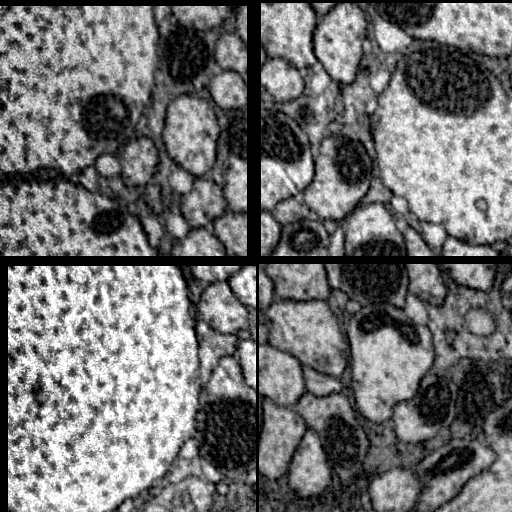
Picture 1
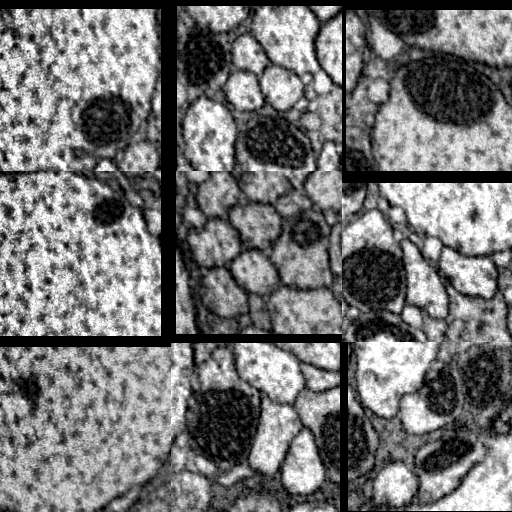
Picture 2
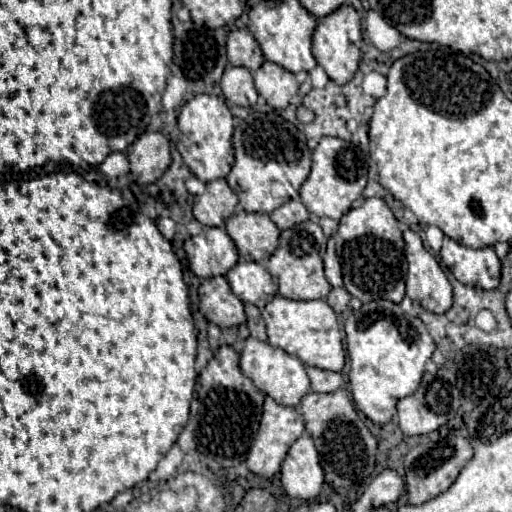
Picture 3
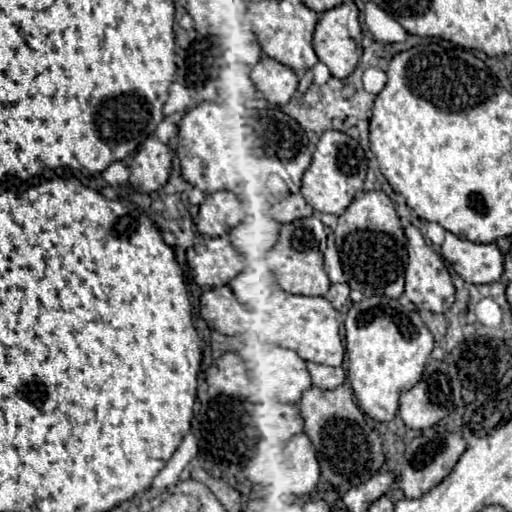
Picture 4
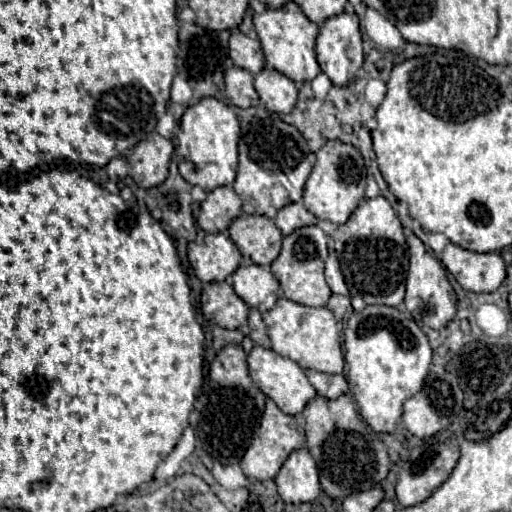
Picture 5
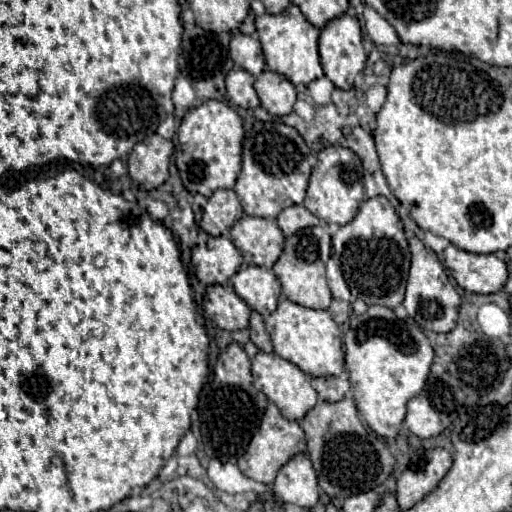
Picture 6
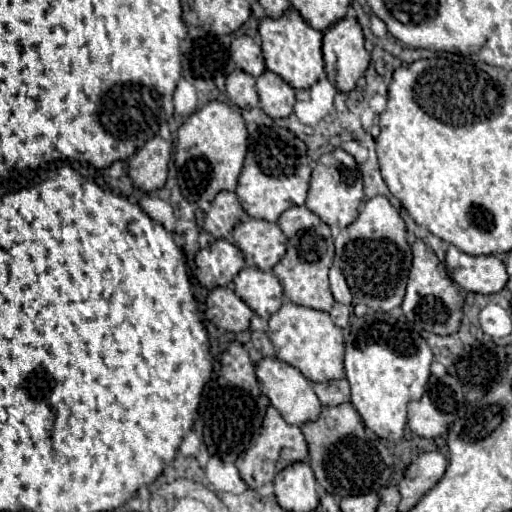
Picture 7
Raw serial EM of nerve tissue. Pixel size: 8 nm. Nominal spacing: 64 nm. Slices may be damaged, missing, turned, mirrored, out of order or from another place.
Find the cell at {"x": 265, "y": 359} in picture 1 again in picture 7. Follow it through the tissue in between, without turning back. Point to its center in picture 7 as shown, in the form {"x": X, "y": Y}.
{"x": 287, "y": 389}

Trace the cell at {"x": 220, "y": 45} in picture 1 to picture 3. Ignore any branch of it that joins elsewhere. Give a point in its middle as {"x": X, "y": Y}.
{"x": 243, "y": 50}

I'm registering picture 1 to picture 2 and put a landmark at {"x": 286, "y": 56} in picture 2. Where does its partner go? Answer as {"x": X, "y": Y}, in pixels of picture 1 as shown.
{"x": 285, "y": 53}

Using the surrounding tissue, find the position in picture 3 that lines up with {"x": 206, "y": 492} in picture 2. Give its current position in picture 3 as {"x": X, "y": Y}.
{"x": 208, "y": 491}

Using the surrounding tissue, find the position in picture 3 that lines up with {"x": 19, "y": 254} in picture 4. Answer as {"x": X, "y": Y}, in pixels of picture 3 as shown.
{"x": 19, "y": 247}

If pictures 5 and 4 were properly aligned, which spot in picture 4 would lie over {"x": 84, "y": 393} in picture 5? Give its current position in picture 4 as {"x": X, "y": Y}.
{"x": 84, "y": 400}

